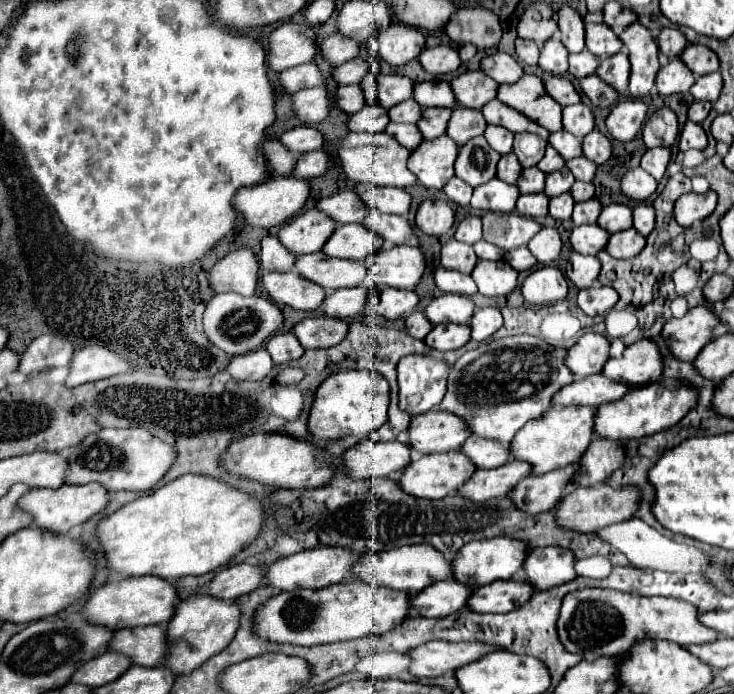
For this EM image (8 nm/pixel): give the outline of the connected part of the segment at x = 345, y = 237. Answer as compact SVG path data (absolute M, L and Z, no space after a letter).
M340 224L324 244L324 254L332 258L354 256L354 260L364 262L372 252L382 248L382 238L370 234L362 224Z

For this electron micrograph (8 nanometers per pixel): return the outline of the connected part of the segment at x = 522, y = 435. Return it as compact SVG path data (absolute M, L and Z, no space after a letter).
M552 406L548 414L536 418L534 422L526 422L522 430L510 442L510 454L516 460L524 460L530 464L530 474L546 474L556 468L564 468L568 464L578 462L578 458L586 452L592 436L594 436L594 406Z

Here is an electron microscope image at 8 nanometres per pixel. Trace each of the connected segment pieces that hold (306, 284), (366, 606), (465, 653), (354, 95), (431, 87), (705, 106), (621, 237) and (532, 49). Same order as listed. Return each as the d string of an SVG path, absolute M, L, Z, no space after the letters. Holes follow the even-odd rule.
M264 272L262 284L270 298L296 310L312 312L324 302L324 288L302 278L298 272Z
M340 582L320 590L292 590L270 596L254 616L254 632L260 638L282 644L314 646L364 638L372 632L388 632L410 614L410 592L376 588L366 582Z
M426 642L408 650L408 672L418 678L450 674L456 668L494 652L496 646L484 642Z
M338 86L336 88L336 106L348 116L362 110L364 104L366 100L364 100L362 86Z
M430 80L430 82L418 82L414 84L414 100L422 106L446 106L446 108L454 108L456 100L452 94L452 88L448 82L438 82L438 80ZM426 102L444 102L444 104L426 104Z
M694 102L694 104L688 108L688 120L700 124L700 122L708 116L710 108L712 108L710 102Z
M630 228L618 234L612 234L610 242L606 244L606 250L612 258L616 254L618 260L628 260L628 258L634 258L644 248L644 244L646 244L646 238Z
M518 38L516 40L516 54L522 62L530 64L530 66L536 66L538 64L538 56L540 56L540 48L536 46L536 42L530 42L530 40L522 40Z

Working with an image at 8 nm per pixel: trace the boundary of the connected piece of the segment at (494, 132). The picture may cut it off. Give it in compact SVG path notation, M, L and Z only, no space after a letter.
M488 126L484 138L488 140L488 144L498 154L510 154L512 152L512 138L514 138L514 134L510 134L510 130L506 130L502 126Z

